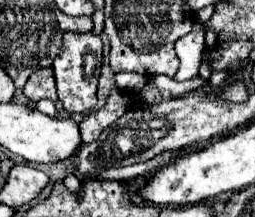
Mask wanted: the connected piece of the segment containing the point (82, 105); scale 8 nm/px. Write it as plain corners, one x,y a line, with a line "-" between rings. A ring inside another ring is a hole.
64,32
62,48
52,62
52,72
58,86
58,98
66,112
88,112
96,104
96,84
102,64
102,40
100,36
88,32

